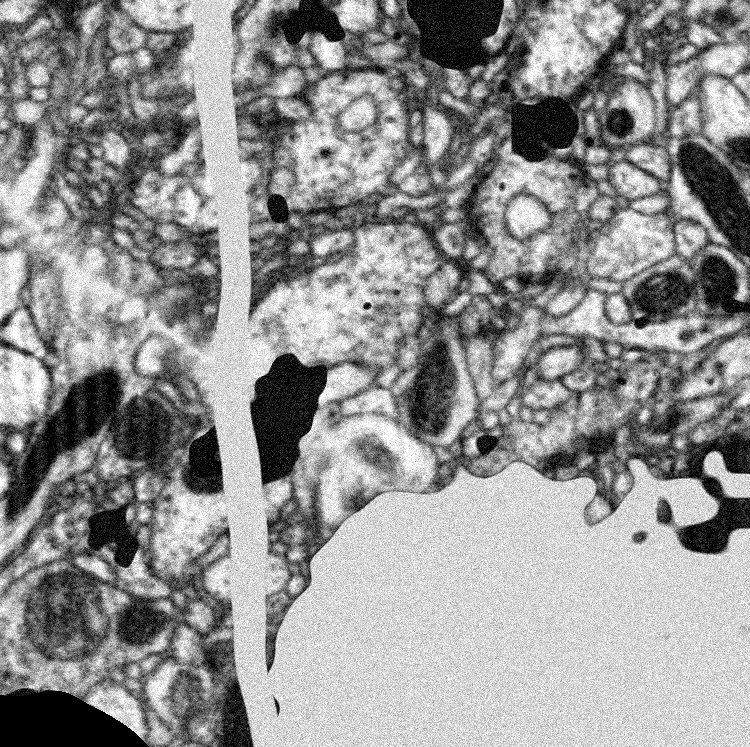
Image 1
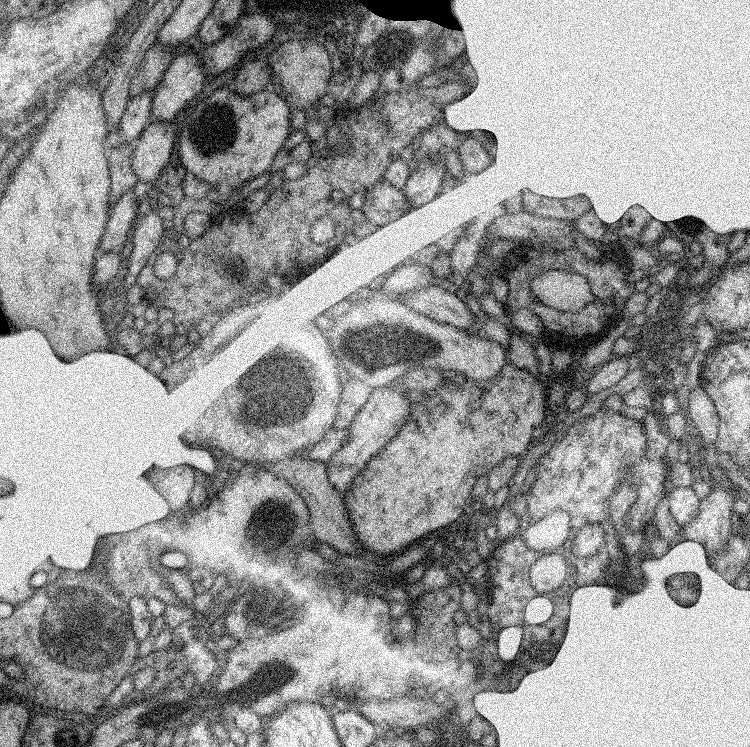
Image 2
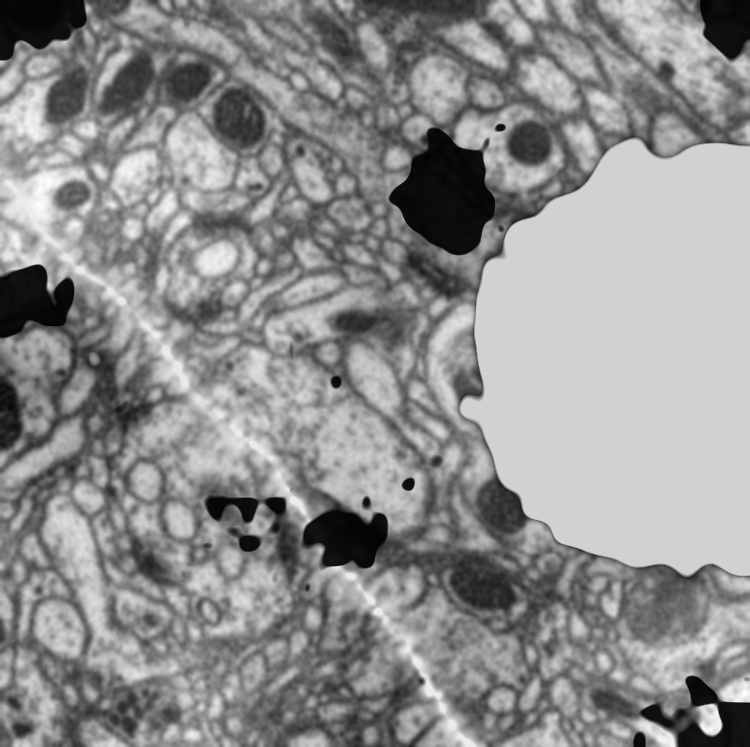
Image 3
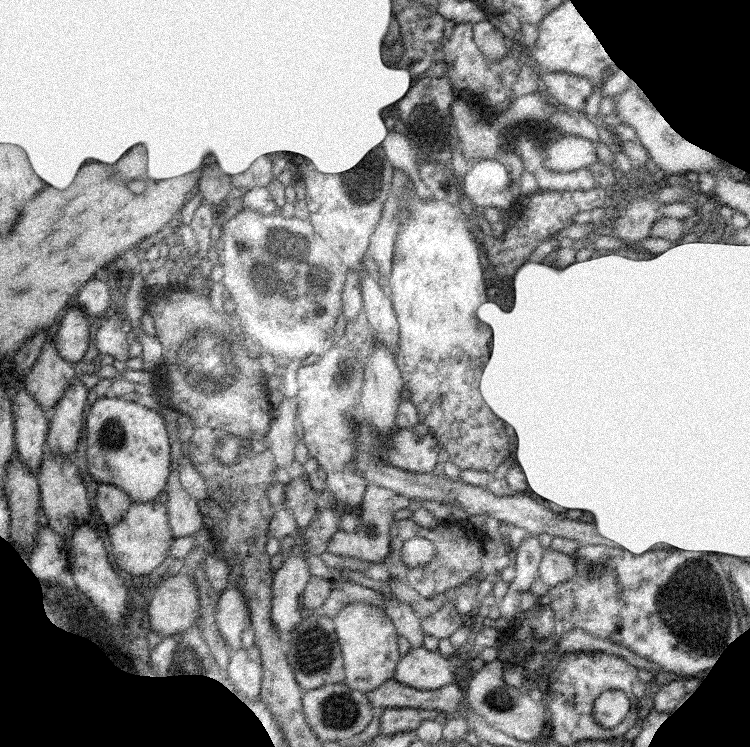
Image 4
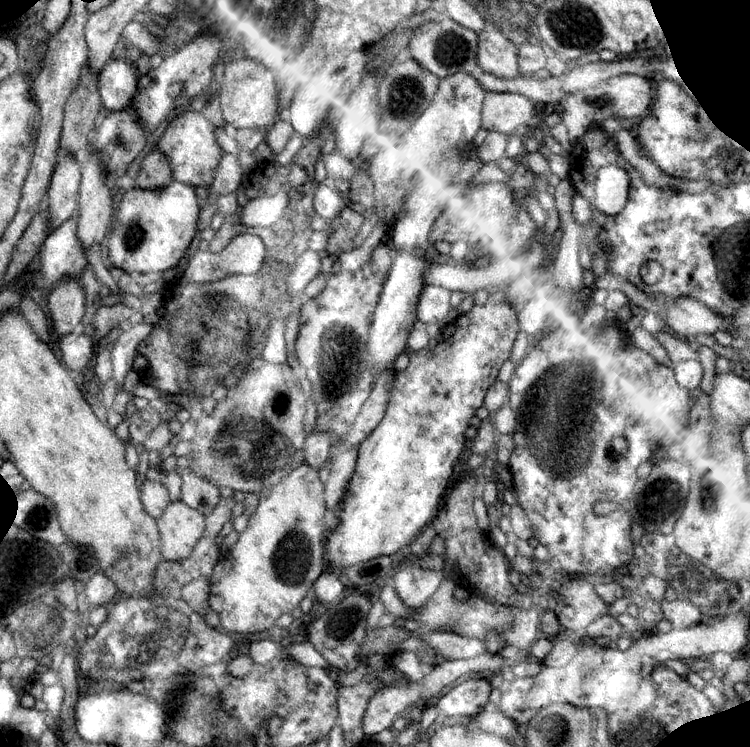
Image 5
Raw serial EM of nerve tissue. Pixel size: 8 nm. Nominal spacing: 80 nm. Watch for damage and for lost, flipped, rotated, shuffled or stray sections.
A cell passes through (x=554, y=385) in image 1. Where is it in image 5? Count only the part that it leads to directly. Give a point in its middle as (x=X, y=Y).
(x=344, y=229)

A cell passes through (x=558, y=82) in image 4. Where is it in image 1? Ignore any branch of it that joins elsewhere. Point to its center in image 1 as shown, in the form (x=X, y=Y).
(x=19, y=332)

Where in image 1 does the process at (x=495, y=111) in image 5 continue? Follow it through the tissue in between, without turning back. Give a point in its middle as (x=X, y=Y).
(x=629, y=182)

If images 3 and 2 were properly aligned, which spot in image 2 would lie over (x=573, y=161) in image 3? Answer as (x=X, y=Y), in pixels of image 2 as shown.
(x=170, y=159)

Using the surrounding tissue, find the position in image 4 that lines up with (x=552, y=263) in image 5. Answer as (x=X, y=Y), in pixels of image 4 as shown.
(x=505, y=537)

